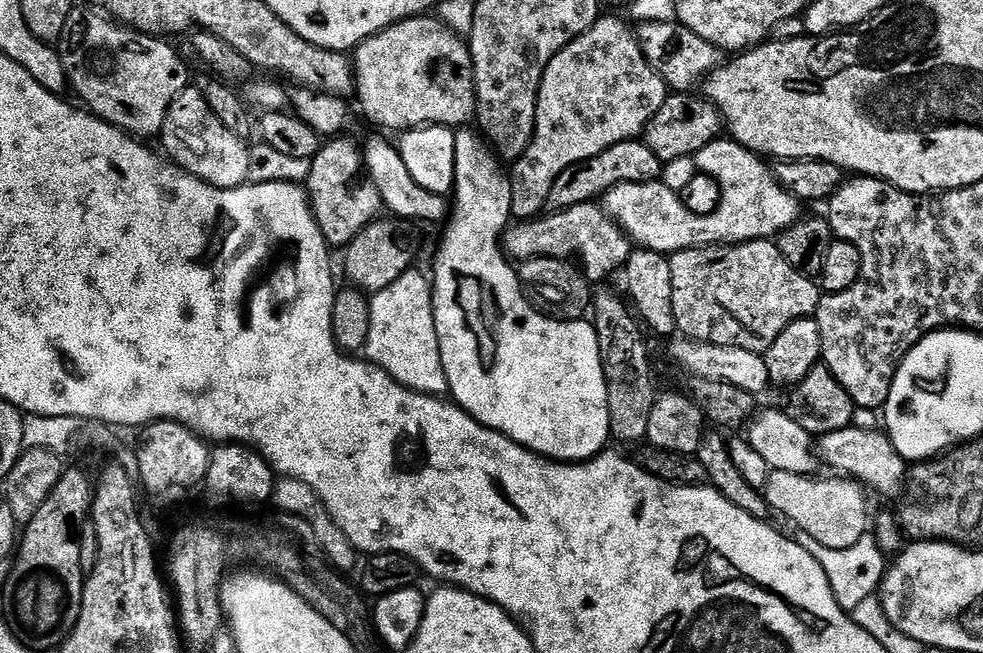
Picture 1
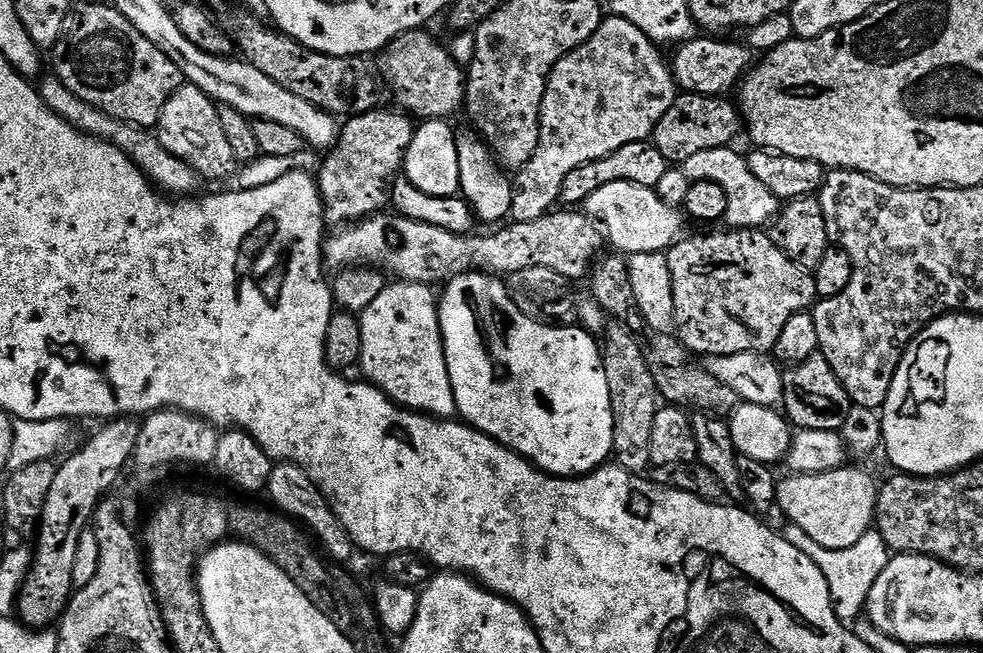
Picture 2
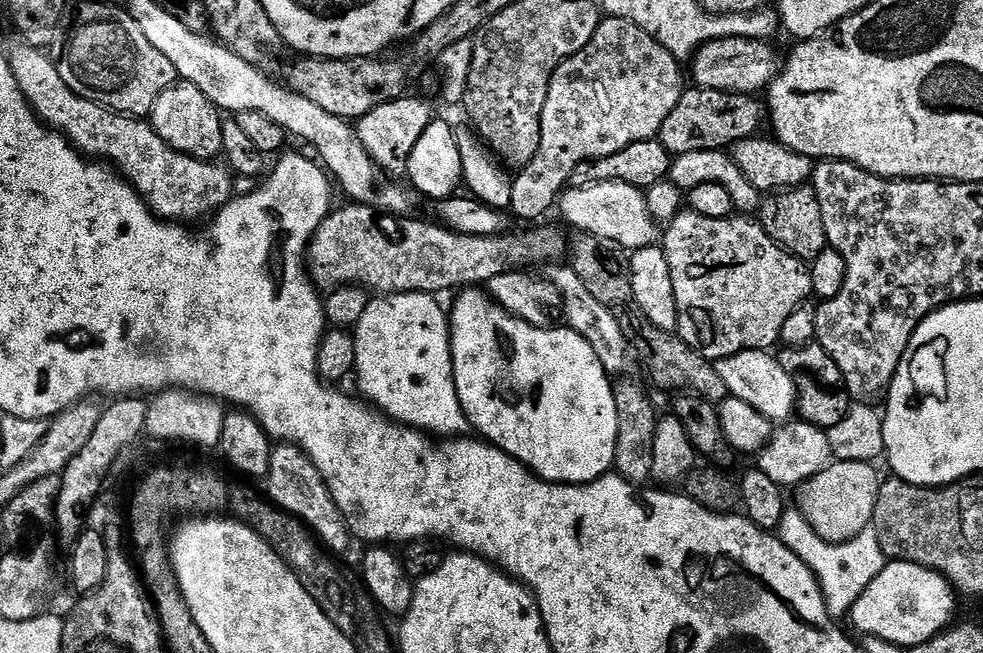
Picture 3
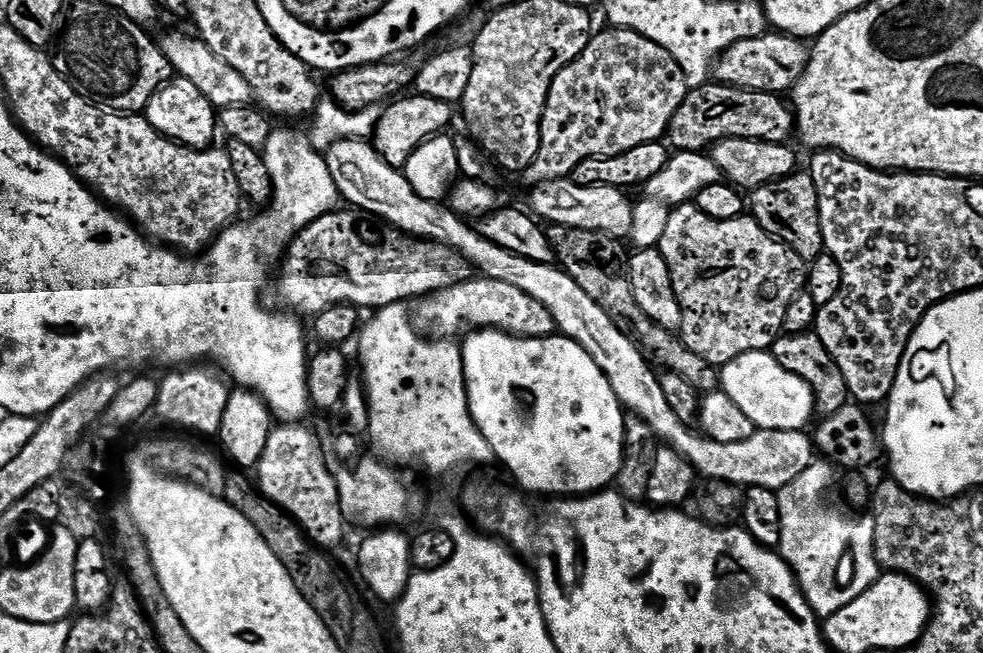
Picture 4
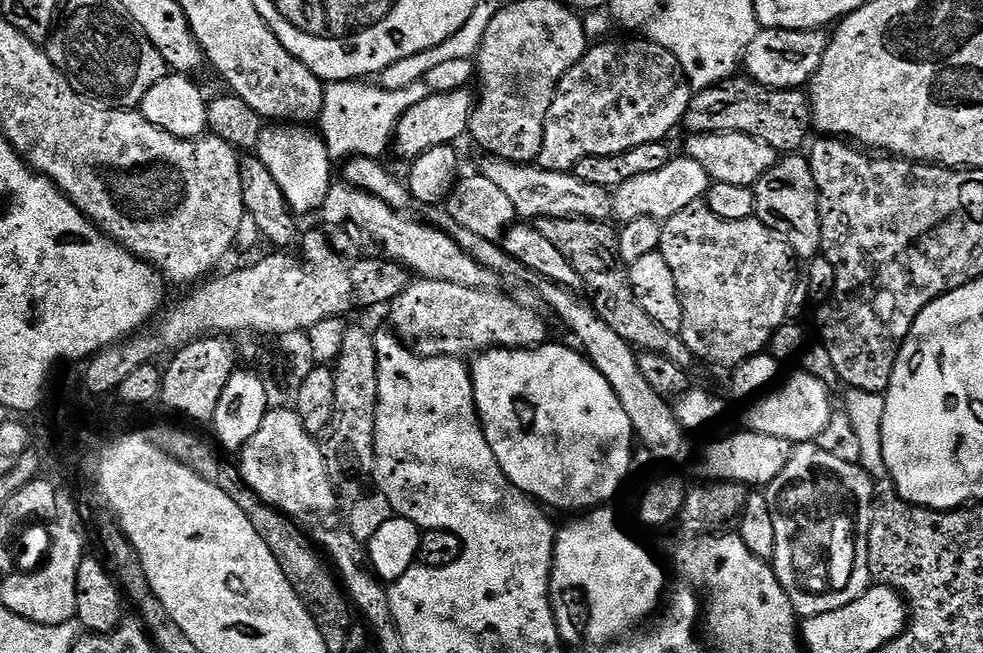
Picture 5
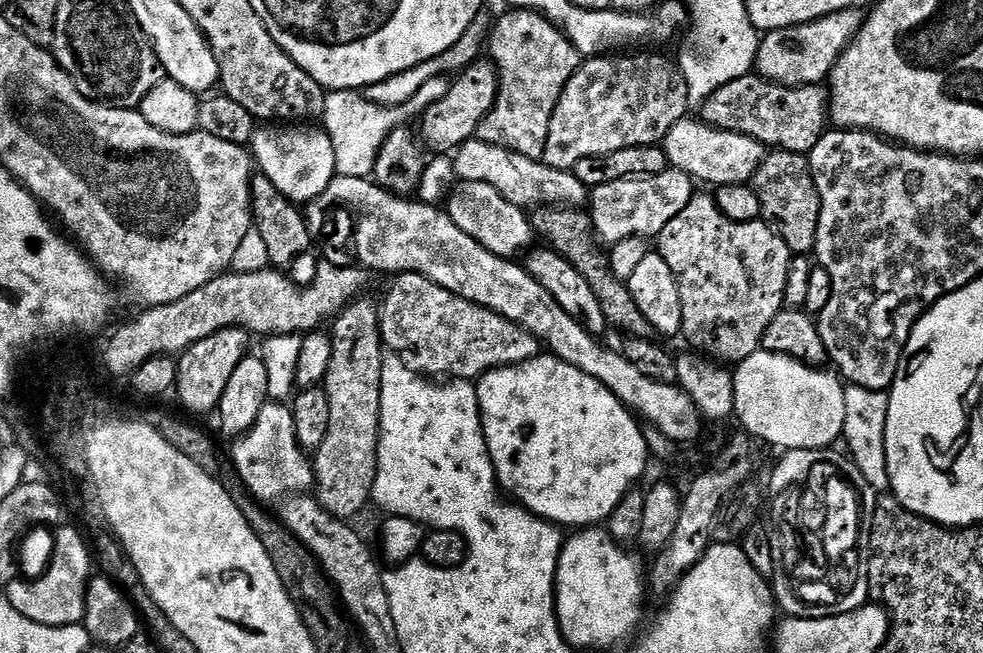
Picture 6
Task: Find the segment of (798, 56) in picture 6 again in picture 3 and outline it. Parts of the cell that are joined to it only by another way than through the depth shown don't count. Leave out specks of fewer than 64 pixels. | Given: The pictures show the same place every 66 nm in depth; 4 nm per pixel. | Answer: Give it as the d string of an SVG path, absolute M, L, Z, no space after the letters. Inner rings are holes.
M722 38L703 44L690 60L691 83L697 88L737 92L743 96L763 93L782 67L782 56L772 47L769 41L750 38Z

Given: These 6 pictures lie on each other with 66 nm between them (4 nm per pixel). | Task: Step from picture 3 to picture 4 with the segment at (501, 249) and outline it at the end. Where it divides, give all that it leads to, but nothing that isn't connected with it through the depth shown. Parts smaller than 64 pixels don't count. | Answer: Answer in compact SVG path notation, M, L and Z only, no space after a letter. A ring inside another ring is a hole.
M352 210L340 211L327 212L322 218L310 222L310 226L299 232L288 247L282 260L284 269L280 272L280 296L284 299L285 309L308 318L315 318L322 310L339 304L350 304L357 310L375 310L391 304L412 302L431 292L441 292L450 286L473 279L473 267L458 251L432 240L419 238L400 238L402 240L396 240L393 244L371 244L364 240L359 226L356 225L357 213Z

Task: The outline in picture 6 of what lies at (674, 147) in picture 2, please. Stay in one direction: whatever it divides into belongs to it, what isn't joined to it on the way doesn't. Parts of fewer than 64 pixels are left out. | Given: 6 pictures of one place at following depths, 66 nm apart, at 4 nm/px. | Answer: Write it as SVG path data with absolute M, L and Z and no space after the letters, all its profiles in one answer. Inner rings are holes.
M749 74L738 78L734 82L726 82L714 94L706 98L706 102L699 105L698 116L703 123L714 126L723 132L746 134L746 138L754 138L768 150L807 154L818 146L830 124L830 96L819 84L807 84L791 88L781 84L772 84L759 74Z

